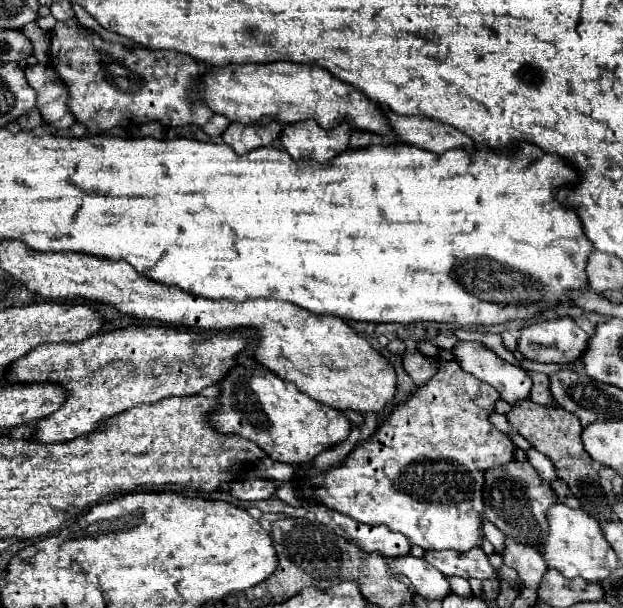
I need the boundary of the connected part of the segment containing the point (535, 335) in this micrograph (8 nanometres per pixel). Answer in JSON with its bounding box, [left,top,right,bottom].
[517,318,589,362]

